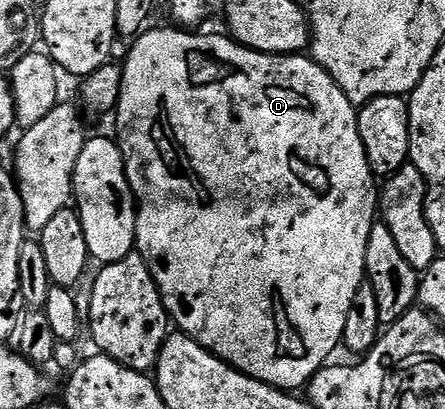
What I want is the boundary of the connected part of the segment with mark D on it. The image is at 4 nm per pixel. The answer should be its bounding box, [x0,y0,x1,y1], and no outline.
[114,27,379,390]

